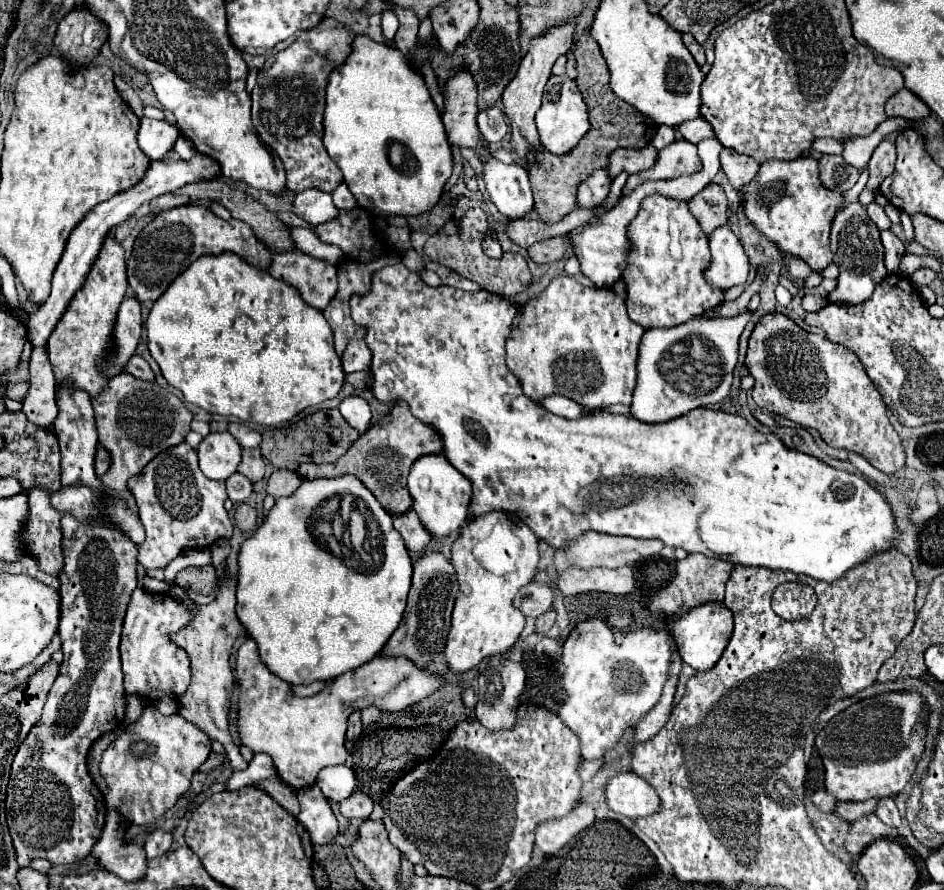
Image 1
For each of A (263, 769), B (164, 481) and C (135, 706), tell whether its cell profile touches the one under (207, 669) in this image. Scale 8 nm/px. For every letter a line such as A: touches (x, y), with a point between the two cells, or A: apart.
A: touches (243, 768)
B: touches (218, 540)
C: apart

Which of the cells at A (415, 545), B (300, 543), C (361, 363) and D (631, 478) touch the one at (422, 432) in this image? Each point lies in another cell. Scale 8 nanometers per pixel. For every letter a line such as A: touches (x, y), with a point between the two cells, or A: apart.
A: touches (403, 512)
B: touches (361, 483)
C: apart
D: touches (431, 427)

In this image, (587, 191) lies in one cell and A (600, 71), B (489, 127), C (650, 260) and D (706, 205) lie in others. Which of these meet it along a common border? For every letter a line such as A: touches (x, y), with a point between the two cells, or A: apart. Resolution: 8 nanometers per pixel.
A: touches (583, 182)
B: apart
C: apart
D: apart

